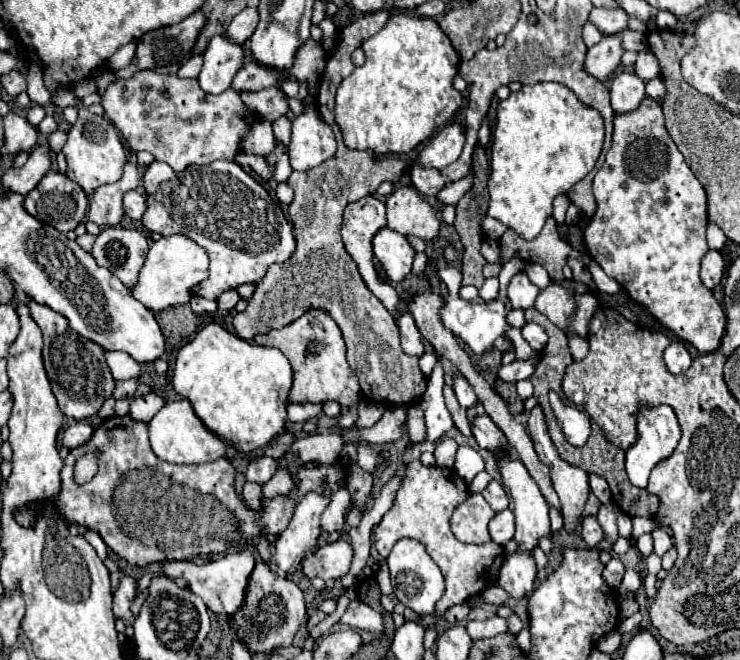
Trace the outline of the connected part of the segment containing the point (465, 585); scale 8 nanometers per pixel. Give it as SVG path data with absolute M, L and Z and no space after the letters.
M413 461L407 465L409 471L403 479L401 489L397 491L397 499L393 507L383 515L379 521L375 533L373 533L373 543L379 551L379 555L385 559L395 545L395 541L403 537L415 537L423 541L427 547L429 555L433 561L441 567L443 577L445 577L445 593L435 605L435 617L439 617L447 607L465 603L473 595L481 593L483 589L495 585L499 567L503 563L503 547L497 543L485 543L485 545L467 545L461 543L449 527L453 509L469 497L467 483L453 471L453 469L441 469L441 467L423 467L419 461Z

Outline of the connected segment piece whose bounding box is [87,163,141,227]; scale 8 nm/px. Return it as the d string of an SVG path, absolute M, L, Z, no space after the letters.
M126 163L123 177L115 183L99 187L93 197L89 197L89 215L87 221L97 223L99 227L117 225L123 217L123 195L131 189L137 189L141 183L137 167Z

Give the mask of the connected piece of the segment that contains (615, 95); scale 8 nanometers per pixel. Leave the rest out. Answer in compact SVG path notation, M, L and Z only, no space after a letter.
M617 71L611 81L611 107L615 113L627 113L645 99L645 83L633 71Z

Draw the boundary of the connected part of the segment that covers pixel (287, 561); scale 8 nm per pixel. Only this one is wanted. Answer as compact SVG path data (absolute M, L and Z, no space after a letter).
M309 491L295 505L287 529L275 541L275 563L287 575L295 573L307 551L313 551L321 535L321 513L331 501L331 491Z

